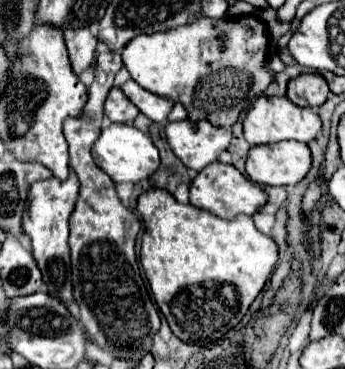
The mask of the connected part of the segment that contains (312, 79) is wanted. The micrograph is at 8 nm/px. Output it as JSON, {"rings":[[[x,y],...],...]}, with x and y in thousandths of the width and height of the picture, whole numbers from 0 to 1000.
{"rings":[[[875,198],[864,209],[846,209],[829,252],[846,279],[904,295],[922,295],[945,274],[945,257],[951,225],[928,198]]]}

